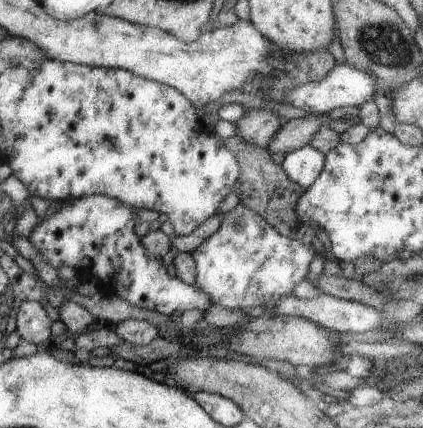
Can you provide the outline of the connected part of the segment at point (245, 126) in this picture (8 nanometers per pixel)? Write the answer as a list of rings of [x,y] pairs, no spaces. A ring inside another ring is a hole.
[[[250,109],[235,123],[238,136],[252,146],[266,148],[272,142],[272,134],[280,130],[286,121],[280,114],[268,109]]]

